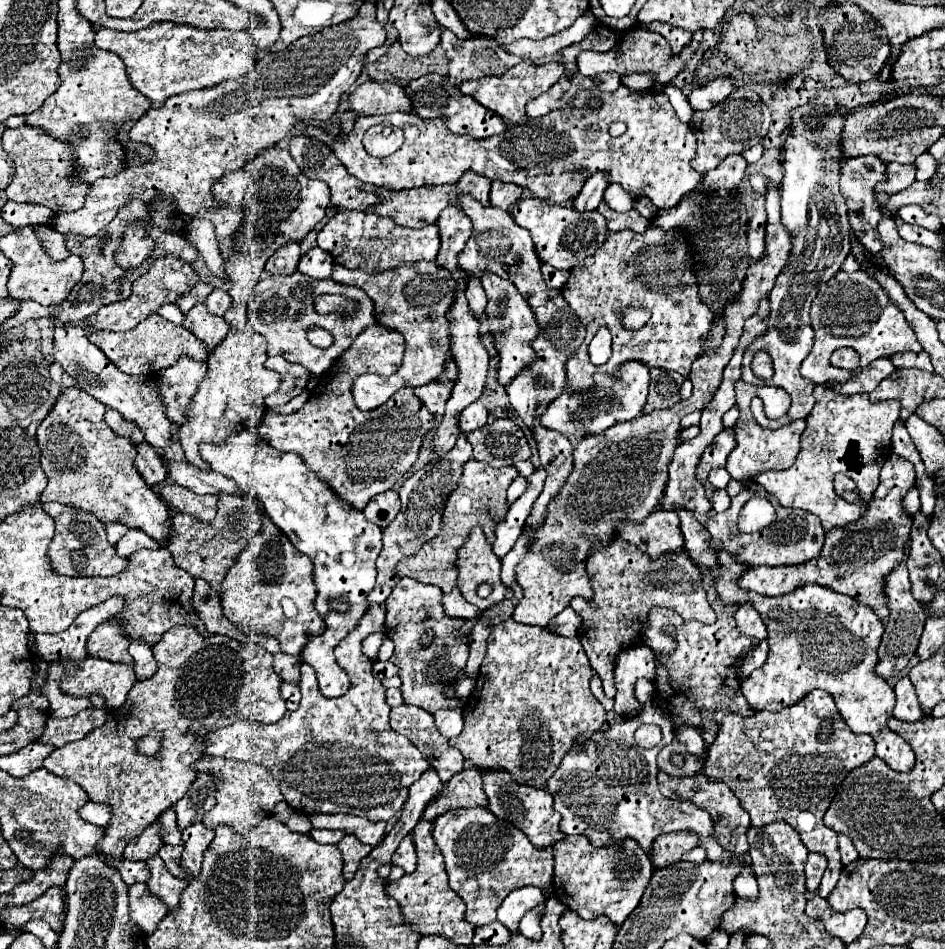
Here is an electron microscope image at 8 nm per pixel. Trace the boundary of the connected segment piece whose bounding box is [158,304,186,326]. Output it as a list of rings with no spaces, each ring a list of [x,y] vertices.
[[[170,304],[170,306],[162,306],[160,310],[158,310],[158,314],[160,316],[164,316],[168,322],[172,322],[172,324],[182,324],[184,322],[184,314],[182,314],[182,310],[176,306],[176,304]]]

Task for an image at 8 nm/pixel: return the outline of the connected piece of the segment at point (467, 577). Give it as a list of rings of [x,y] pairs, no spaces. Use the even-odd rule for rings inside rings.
[[[474,528],[472,534],[468,536],[468,542],[460,546],[458,558],[456,558],[456,570],[458,570],[458,580],[456,580],[458,590],[478,610],[486,610],[504,600],[506,588],[500,582],[500,560],[494,556],[482,530]],[[482,582],[488,582],[494,586],[488,598],[480,598],[476,594],[478,584]]]

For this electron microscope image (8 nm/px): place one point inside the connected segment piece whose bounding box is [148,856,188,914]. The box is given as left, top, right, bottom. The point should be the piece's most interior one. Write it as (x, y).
(168, 888)

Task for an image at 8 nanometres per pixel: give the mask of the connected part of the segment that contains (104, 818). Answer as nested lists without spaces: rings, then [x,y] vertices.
[[[86,802],[86,806],[80,808],[80,818],[94,824],[94,826],[108,826],[110,818],[112,818],[112,812],[108,806],[104,804],[96,804],[96,802]]]

